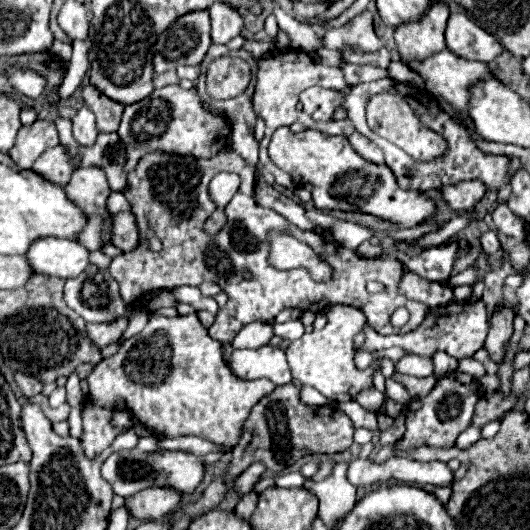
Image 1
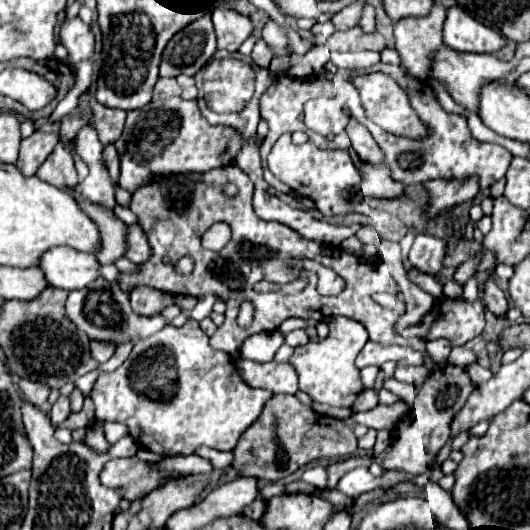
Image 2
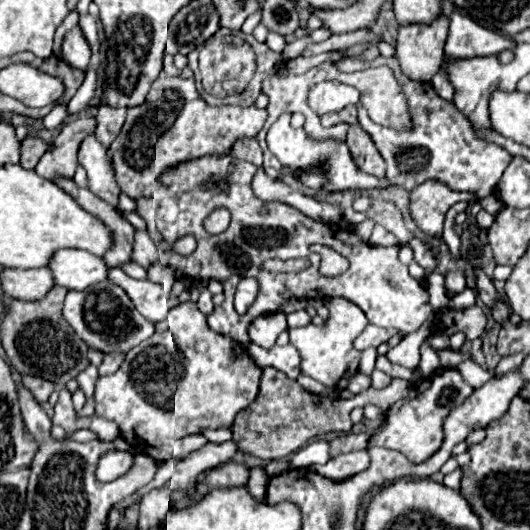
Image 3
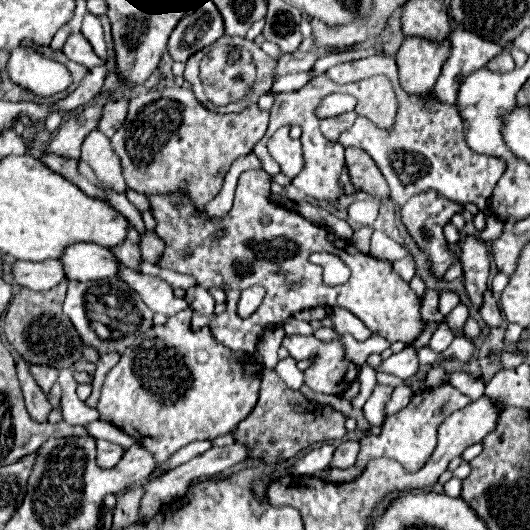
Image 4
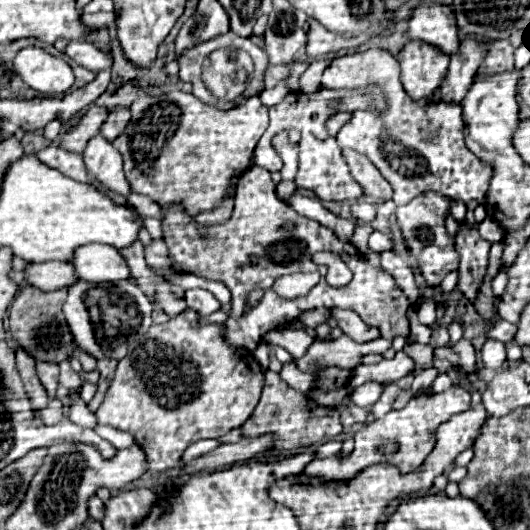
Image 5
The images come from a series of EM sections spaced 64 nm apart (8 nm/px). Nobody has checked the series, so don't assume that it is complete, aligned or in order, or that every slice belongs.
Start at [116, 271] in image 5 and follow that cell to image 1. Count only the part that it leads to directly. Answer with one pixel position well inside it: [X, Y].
[62, 259]

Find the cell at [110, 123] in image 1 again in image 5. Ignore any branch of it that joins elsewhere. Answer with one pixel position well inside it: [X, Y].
[119, 118]

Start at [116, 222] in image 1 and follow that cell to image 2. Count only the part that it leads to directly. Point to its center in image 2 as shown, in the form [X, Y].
[139, 250]

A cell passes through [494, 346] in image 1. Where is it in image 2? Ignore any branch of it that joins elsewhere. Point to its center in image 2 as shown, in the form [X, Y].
[494, 299]

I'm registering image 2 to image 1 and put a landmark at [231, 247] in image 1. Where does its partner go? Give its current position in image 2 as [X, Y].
[233, 257]

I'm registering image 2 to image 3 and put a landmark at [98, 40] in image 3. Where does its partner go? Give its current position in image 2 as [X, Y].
[100, 41]

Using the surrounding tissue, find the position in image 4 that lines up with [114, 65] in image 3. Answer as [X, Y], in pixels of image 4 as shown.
[114, 56]

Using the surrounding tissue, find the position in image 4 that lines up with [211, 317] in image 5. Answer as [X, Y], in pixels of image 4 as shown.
[211, 317]

